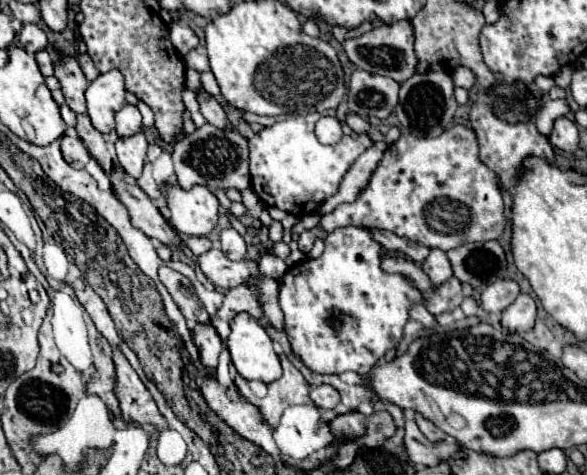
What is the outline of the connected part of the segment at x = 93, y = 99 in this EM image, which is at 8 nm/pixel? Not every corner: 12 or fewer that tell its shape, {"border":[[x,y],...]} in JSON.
{"border":[[119,69],[89,83],[87,115],[97,131],[115,129],[125,105]]}

